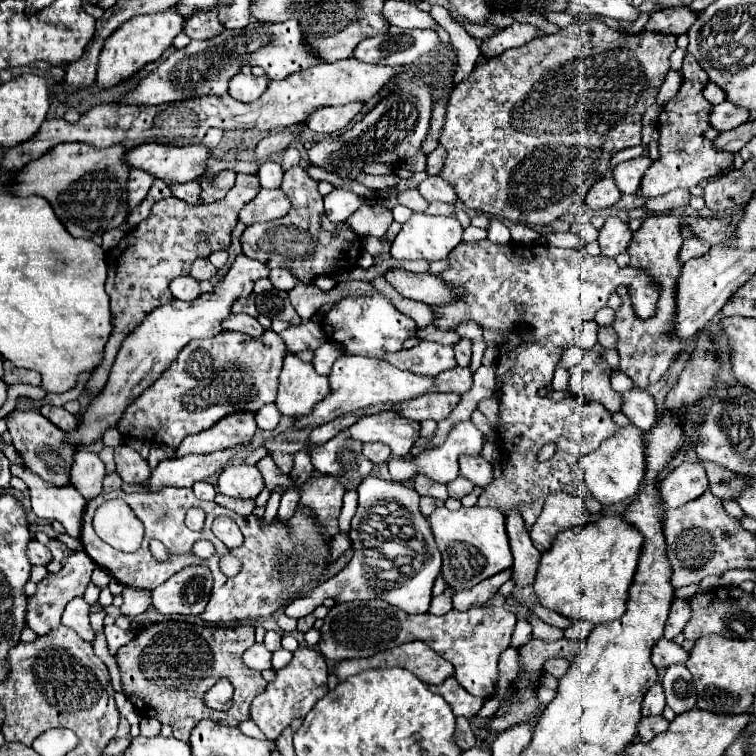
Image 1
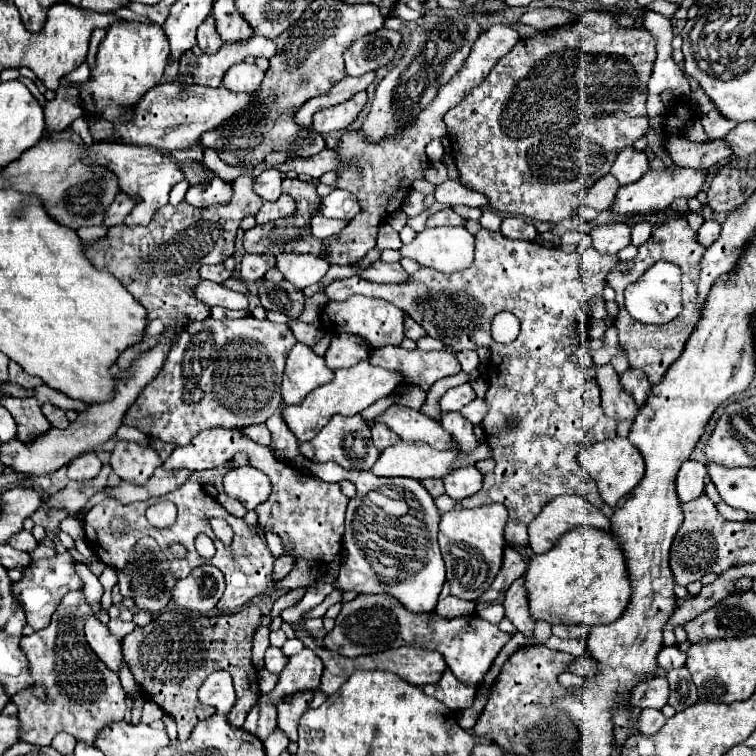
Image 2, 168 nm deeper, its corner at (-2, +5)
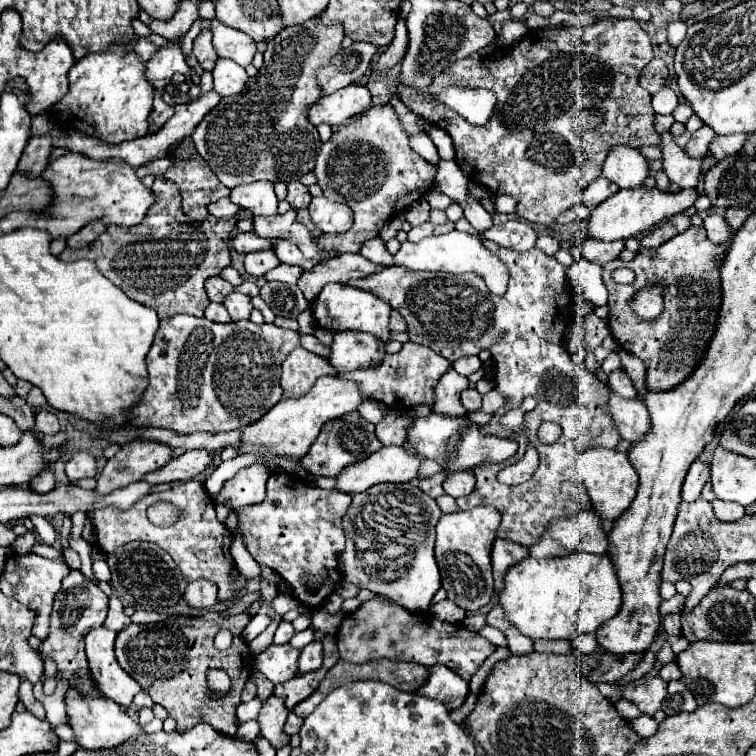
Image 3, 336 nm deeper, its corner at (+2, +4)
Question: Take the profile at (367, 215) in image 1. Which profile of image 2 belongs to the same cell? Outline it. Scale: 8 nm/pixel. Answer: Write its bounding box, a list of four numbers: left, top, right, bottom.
[310,213,348,239]

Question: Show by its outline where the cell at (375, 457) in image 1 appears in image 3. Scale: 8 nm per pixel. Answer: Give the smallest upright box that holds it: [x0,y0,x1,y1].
[376,410,414,446]

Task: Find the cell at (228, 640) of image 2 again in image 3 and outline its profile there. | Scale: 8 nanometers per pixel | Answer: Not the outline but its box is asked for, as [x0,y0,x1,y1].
[114,612,252,736]

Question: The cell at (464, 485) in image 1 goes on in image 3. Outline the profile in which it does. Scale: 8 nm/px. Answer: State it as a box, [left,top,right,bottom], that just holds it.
[444,472,476,498]

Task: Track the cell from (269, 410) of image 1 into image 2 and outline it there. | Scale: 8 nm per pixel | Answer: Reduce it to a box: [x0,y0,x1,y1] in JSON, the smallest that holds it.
[266,411,446,623]

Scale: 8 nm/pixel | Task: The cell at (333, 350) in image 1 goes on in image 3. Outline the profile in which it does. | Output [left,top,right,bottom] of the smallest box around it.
[330,332,386,372]

